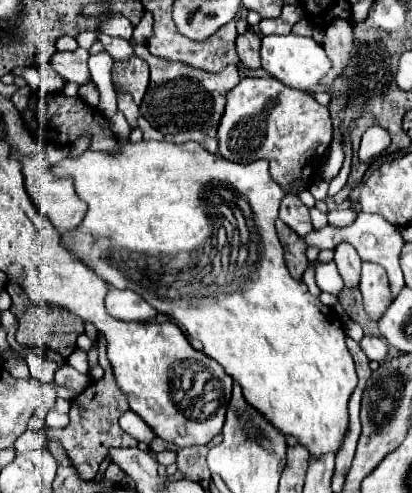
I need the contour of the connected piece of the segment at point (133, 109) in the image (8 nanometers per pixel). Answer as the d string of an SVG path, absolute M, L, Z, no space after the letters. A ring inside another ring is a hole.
M117 91L117 107L119 107L119 111L127 117L131 129L135 129L137 117L139 117L139 107L133 103L131 93L127 93L127 91Z

